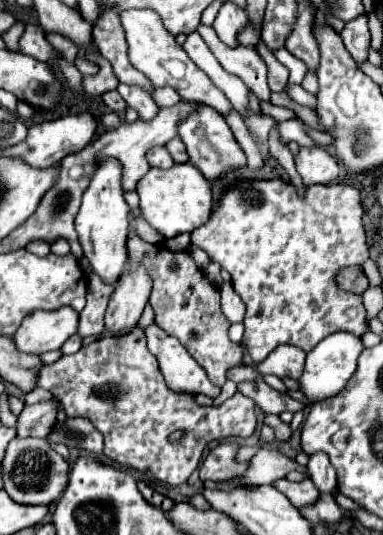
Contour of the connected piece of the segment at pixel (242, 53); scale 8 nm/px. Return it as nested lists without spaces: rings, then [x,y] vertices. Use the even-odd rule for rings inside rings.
[[[199,24],[197,32],[227,72],[239,76],[249,86],[249,90],[259,96],[259,100],[271,102],[271,90],[267,86],[267,66],[253,48],[229,48],[217,38],[215,30],[205,24]]]

